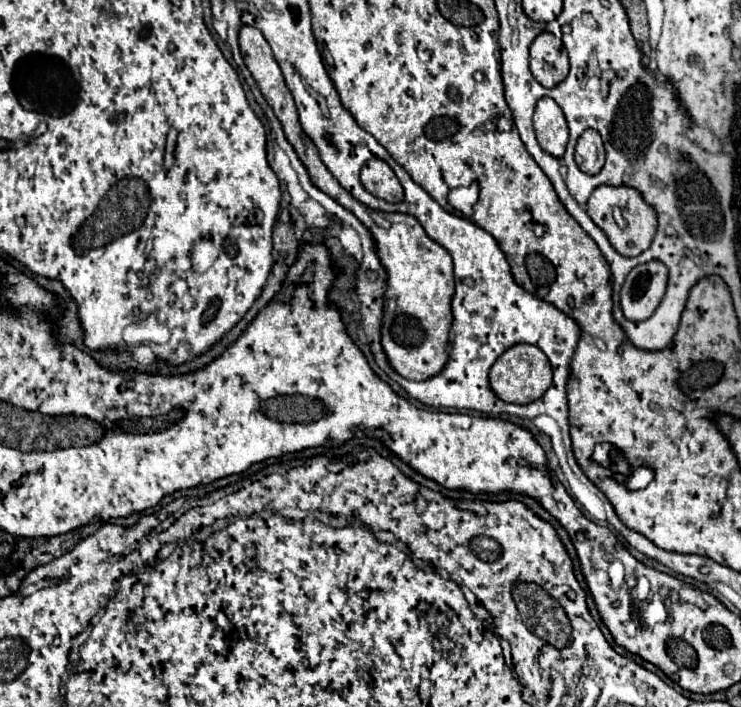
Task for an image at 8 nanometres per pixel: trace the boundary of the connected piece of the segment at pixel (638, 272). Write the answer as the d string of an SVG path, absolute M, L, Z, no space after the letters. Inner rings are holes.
M660 261L634 267L620 289L620 307L624 317L632 323L646 321L662 301L666 283L668 269Z

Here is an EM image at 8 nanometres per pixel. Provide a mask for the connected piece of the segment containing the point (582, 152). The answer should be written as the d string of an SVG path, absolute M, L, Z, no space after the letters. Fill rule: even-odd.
M586 129L576 143L574 161L576 161L578 169L586 175L598 175L604 165L604 157L606 157L606 153L604 153L600 135L594 129Z

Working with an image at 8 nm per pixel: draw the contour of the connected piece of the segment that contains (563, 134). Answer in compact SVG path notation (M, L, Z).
M542 97L534 111L536 139L544 151L554 157L562 157L568 141L568 125L562 109L550 97Z

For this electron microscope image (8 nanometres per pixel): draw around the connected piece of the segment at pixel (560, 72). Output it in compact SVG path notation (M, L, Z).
M540 33L530 45L530 71L542 87L556 87L570 71L568 55L558 37Z

